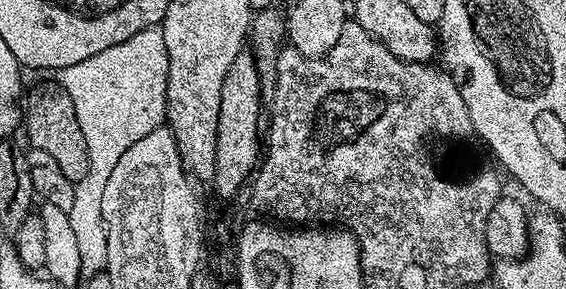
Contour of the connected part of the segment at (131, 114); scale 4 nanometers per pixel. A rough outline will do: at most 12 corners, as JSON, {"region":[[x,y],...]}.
{"region":[[159,26],[58,72],[90,169],[67,211],[81,272],[107,268],[102,192],[165,122]]}

